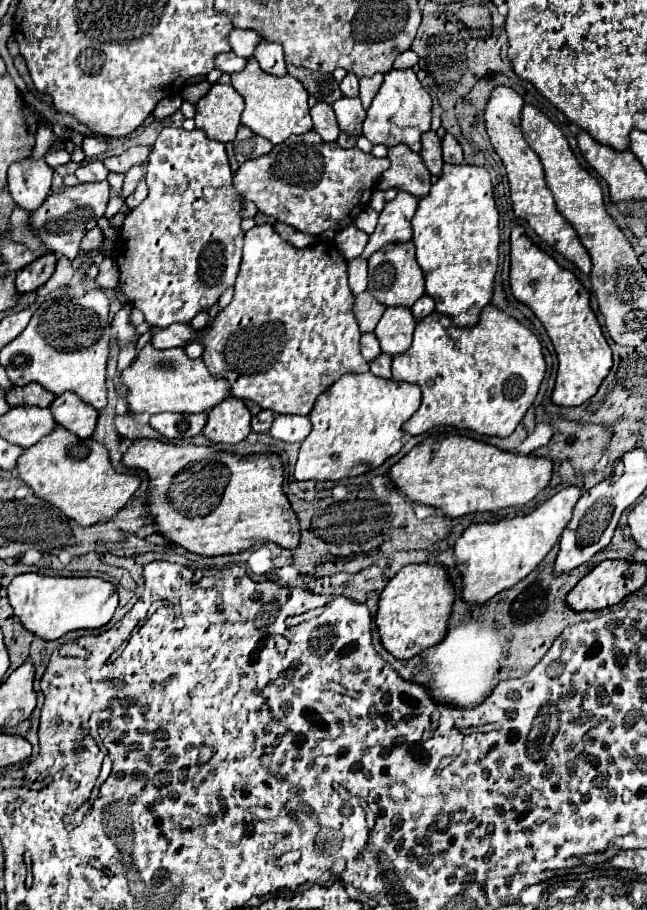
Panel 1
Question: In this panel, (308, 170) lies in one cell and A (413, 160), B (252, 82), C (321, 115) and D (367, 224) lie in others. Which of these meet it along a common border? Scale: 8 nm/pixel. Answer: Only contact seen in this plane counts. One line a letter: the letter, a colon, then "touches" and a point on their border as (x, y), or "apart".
A: touches (384, 171)
B: touches (291, 135)
C: touches (321, 137)
D: touches (359, 212)

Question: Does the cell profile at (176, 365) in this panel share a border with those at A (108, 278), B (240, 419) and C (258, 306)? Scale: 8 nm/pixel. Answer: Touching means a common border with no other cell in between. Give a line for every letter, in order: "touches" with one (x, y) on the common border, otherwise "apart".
A: apart
B: touches (218, 402)
C: touches (216, 377)

